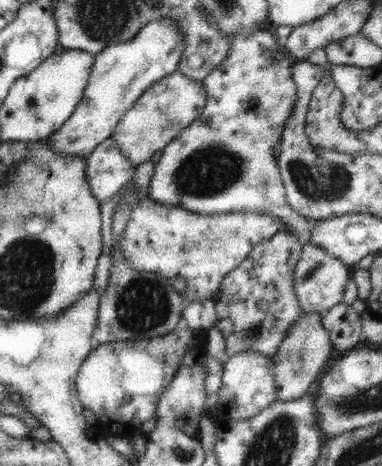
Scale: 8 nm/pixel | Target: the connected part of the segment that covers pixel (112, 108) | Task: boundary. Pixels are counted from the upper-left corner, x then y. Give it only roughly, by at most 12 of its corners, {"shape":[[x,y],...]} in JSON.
{"shape":[[175,18],[94,55],[82,101],[47,139],[87,157],[186,48]]}

